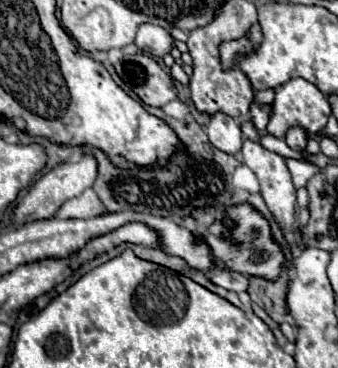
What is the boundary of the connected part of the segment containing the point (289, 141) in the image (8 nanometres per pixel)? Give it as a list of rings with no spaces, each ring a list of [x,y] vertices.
[[[293,126],[293,130],[287,130],[285,132],[285,144],[291,148],[291,150],[297,150],[301,152],[307,144],[307,132],[301,130],[301,126]]]

